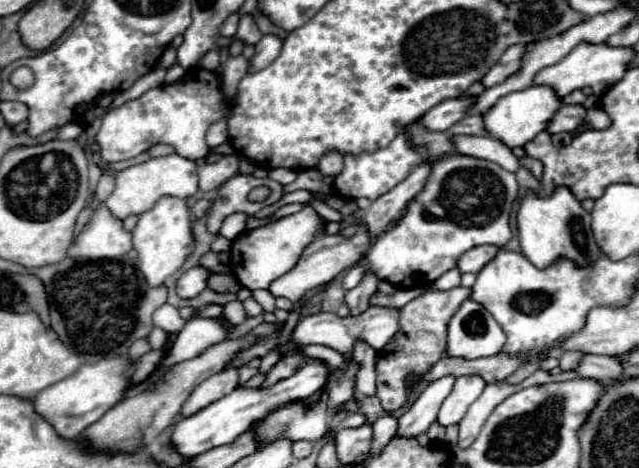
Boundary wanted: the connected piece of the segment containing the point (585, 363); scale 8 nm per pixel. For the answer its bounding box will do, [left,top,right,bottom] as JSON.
[573,355,623,379]

